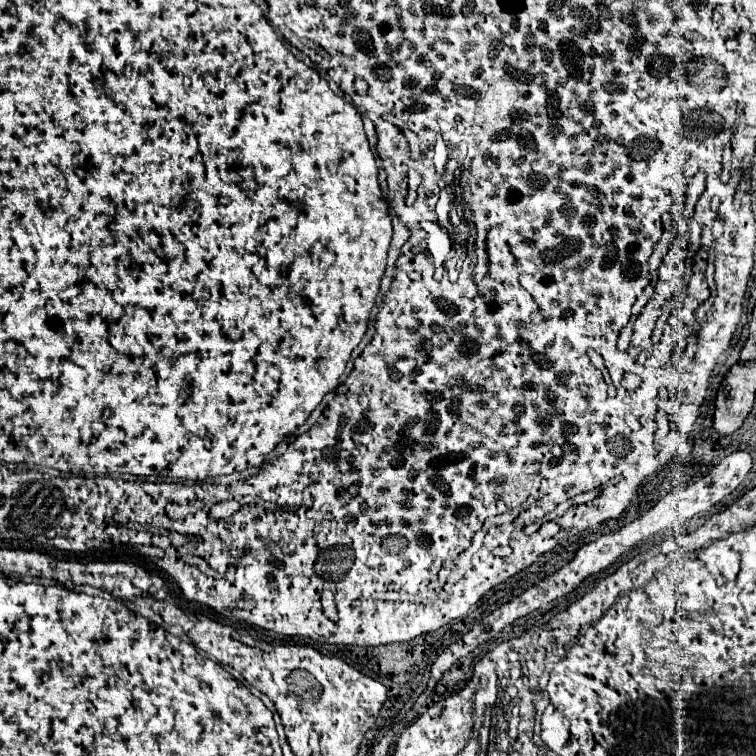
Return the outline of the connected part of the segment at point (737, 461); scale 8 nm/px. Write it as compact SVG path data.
M737 450L711 468L707 474L711 476L711 506L719 504L745 480L752 464L752 457L747 452Z

